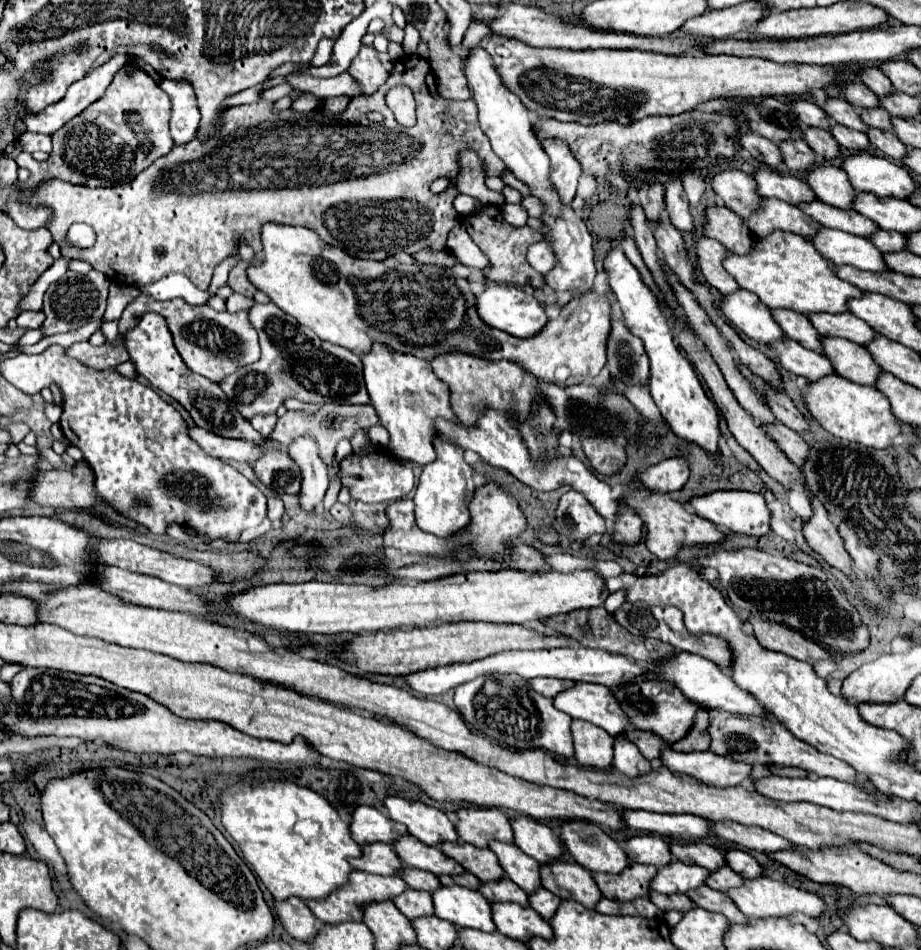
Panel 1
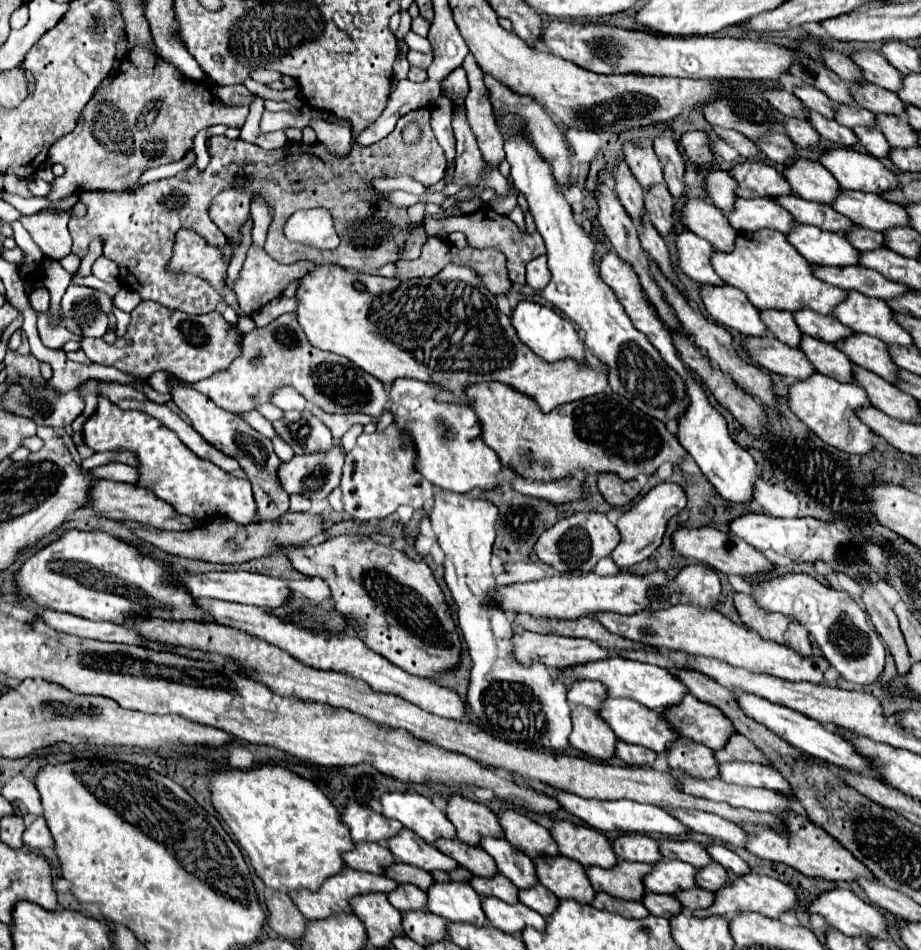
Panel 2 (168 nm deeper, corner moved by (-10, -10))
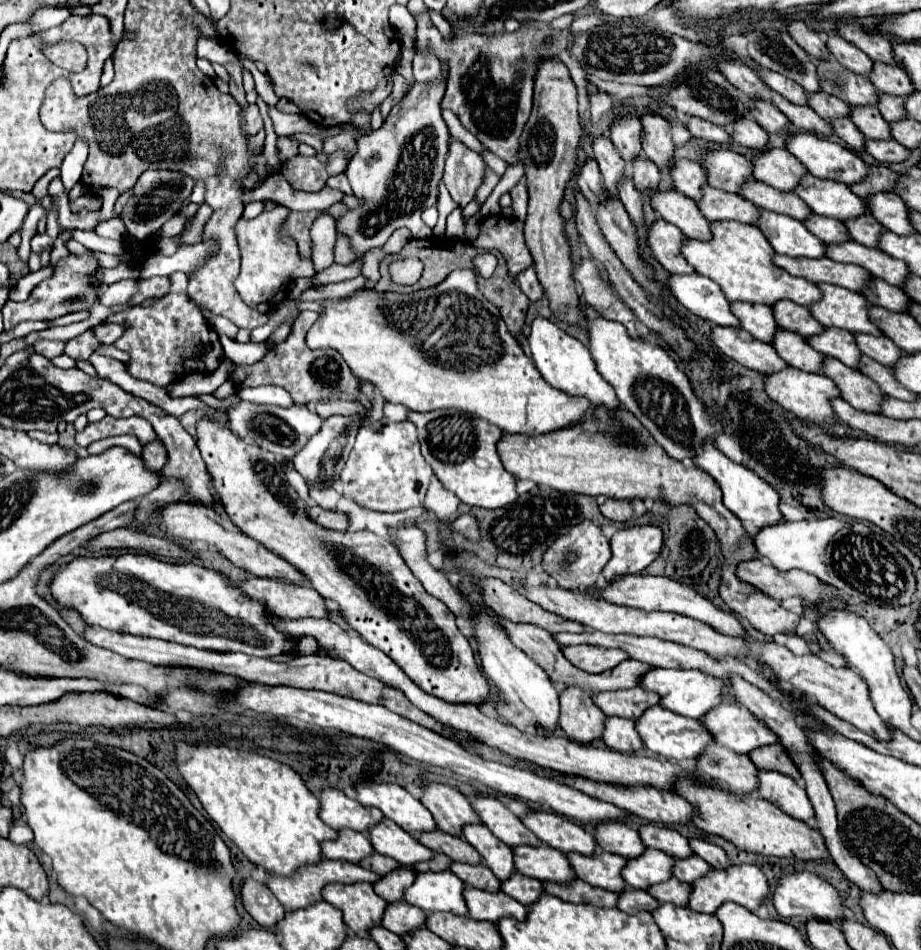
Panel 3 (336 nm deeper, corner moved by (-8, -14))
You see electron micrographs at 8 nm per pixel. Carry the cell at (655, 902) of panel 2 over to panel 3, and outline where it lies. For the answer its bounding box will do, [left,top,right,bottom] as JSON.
[618,888,658,914]

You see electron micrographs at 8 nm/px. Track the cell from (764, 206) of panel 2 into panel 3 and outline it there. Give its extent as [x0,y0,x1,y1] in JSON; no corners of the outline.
[696,184,758,224]

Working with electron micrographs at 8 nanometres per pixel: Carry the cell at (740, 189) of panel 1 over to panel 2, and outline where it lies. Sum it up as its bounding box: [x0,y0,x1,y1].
[706,170,736,214]

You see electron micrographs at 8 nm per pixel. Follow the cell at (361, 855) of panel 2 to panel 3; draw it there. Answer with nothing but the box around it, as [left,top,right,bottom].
[320,830,372,864]

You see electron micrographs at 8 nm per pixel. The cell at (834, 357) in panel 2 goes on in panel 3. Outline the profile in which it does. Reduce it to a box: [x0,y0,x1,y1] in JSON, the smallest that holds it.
[770,328,824,372]

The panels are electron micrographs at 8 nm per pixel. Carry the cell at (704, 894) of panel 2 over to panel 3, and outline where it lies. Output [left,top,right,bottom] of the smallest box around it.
[646,878,690,906]

